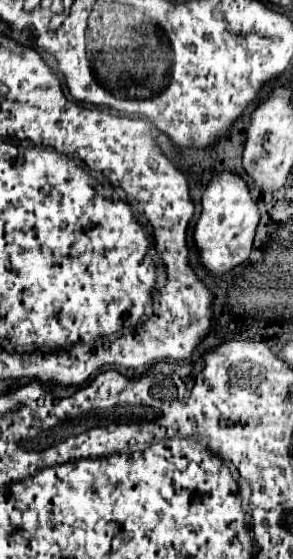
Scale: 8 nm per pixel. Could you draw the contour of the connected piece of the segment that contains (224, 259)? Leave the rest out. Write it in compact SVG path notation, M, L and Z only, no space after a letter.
M220 173L214 177L202 197L202 213L194 227L194 243L200 253L200 265L212 275L220 277L244 263L252 251L254 231L260 221L256 201L242 177L236 173Z

